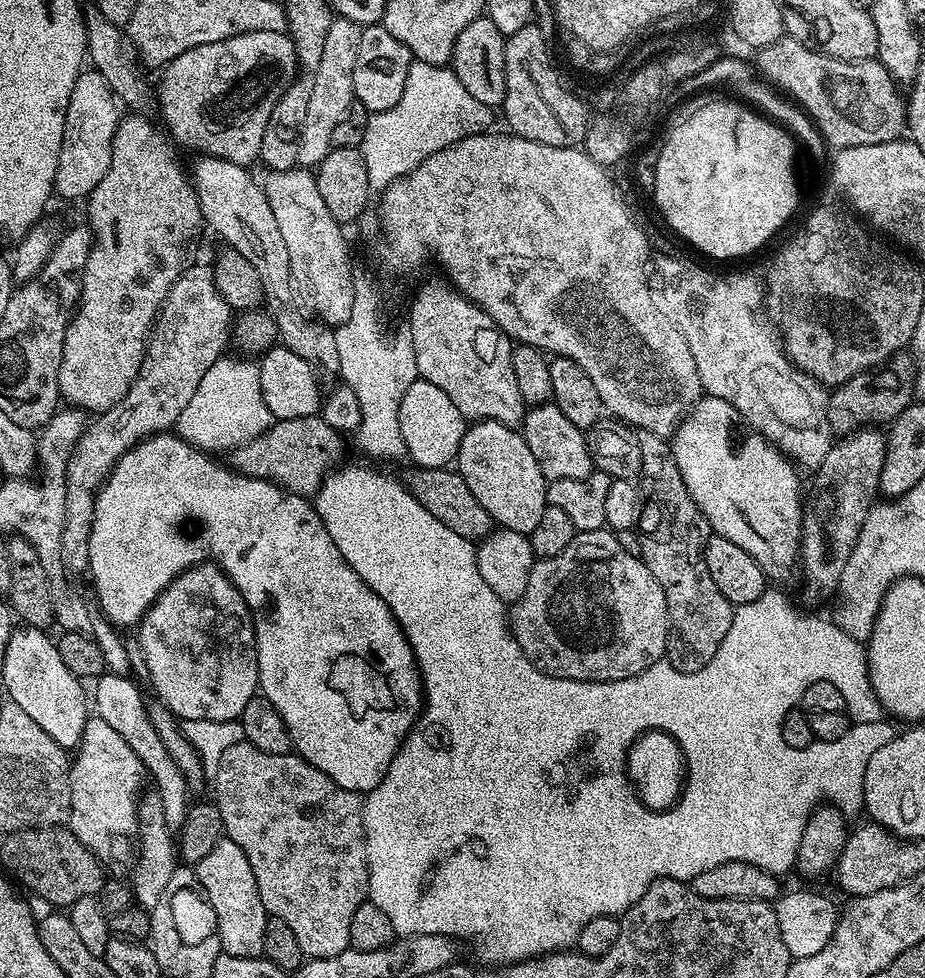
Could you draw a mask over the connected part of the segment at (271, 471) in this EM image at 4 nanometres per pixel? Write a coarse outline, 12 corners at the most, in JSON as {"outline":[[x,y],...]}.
{"outline":[[320,414],[278,420],[232,449],[241,476],[315,497],[341,463]]}

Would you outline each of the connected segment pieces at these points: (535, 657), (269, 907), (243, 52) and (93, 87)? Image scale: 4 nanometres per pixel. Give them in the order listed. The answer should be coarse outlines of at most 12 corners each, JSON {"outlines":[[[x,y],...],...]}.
{"outlines":[[[607,527],[537,559],[512,637],[546,674],[634,678],[662,586]],[[243,739],[224,836],[305,957],[368,900],[361,793]],[[247,32],[164,65],[160,116],[195,154],[255,165],[298,75]],[[81,71],[66,106],[54,192],[83,201],[106,178],[118,100]]]}

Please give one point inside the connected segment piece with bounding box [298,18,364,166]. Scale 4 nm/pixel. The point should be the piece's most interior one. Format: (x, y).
(330, 97)

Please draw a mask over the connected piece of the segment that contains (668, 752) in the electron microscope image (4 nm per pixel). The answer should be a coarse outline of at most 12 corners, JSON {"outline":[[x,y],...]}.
{"outline":[[651,725],[626,749],[629,793],[664,816],[692,776],[683,741]]}

